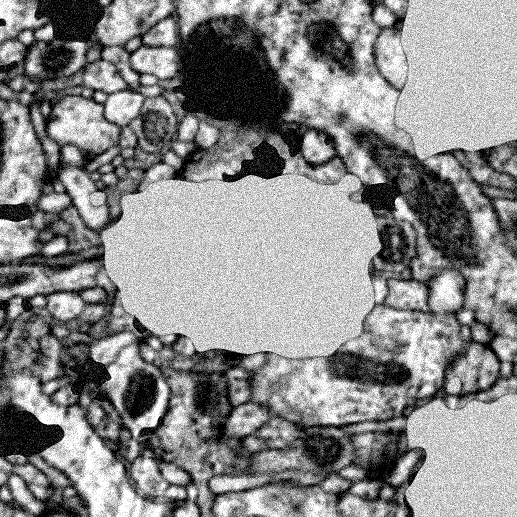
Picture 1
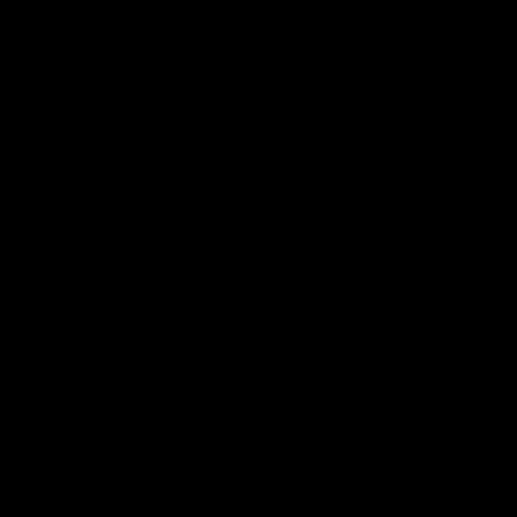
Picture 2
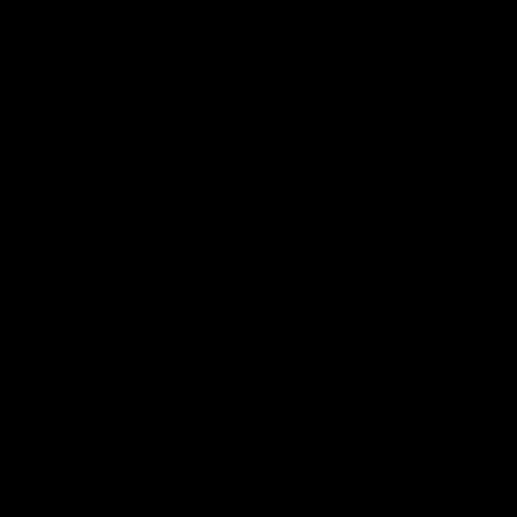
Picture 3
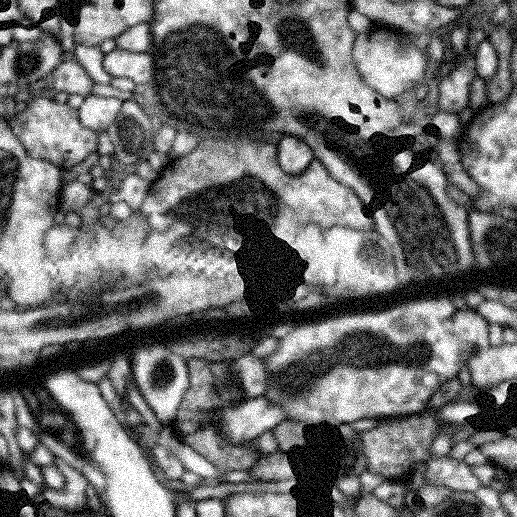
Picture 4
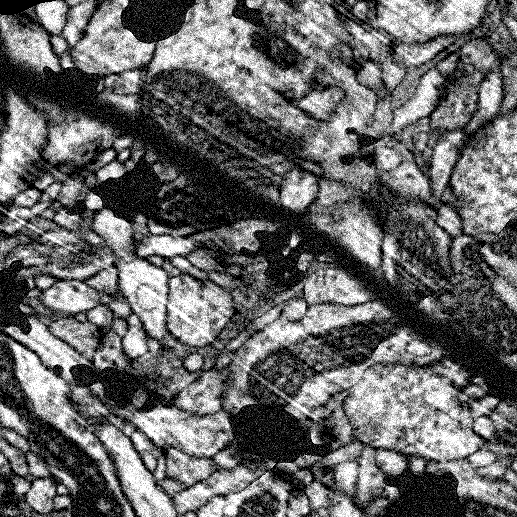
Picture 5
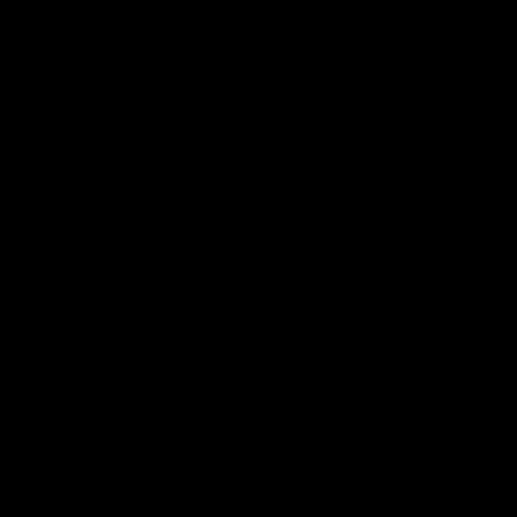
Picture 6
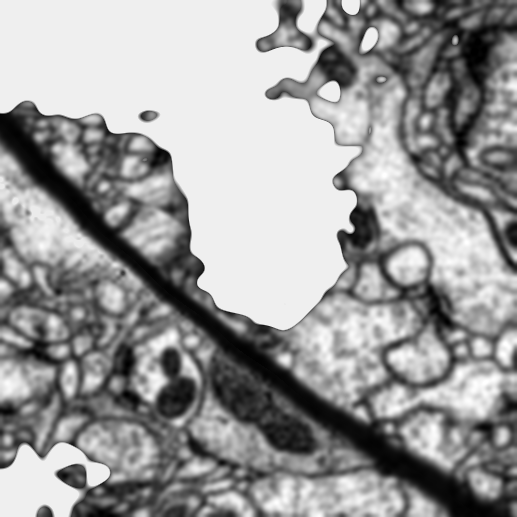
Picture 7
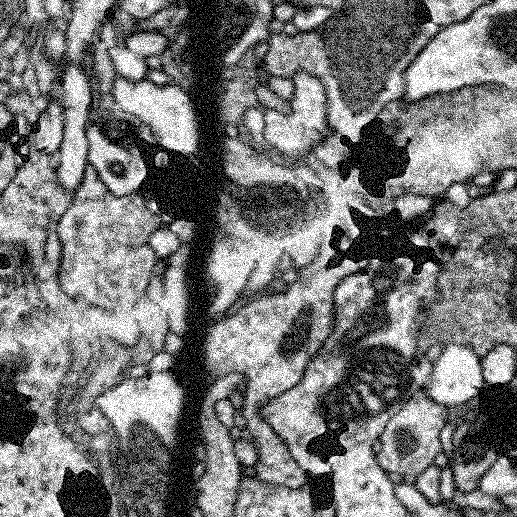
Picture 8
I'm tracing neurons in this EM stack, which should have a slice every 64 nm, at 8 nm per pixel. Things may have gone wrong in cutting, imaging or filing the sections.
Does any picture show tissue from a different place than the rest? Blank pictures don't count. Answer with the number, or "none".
8

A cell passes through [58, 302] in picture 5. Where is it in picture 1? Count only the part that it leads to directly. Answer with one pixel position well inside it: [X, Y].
[65, 306]

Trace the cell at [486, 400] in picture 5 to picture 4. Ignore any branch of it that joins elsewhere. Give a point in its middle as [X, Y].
[460, 451]

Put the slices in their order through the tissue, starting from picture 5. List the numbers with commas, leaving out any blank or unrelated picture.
5, 4, 1, 7

